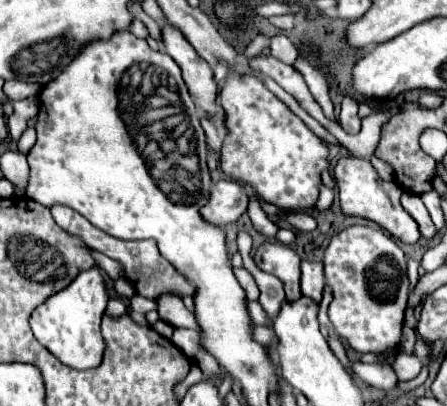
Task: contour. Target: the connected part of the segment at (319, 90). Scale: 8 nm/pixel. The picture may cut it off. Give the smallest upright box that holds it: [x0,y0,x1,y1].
[295,59,333,119]

